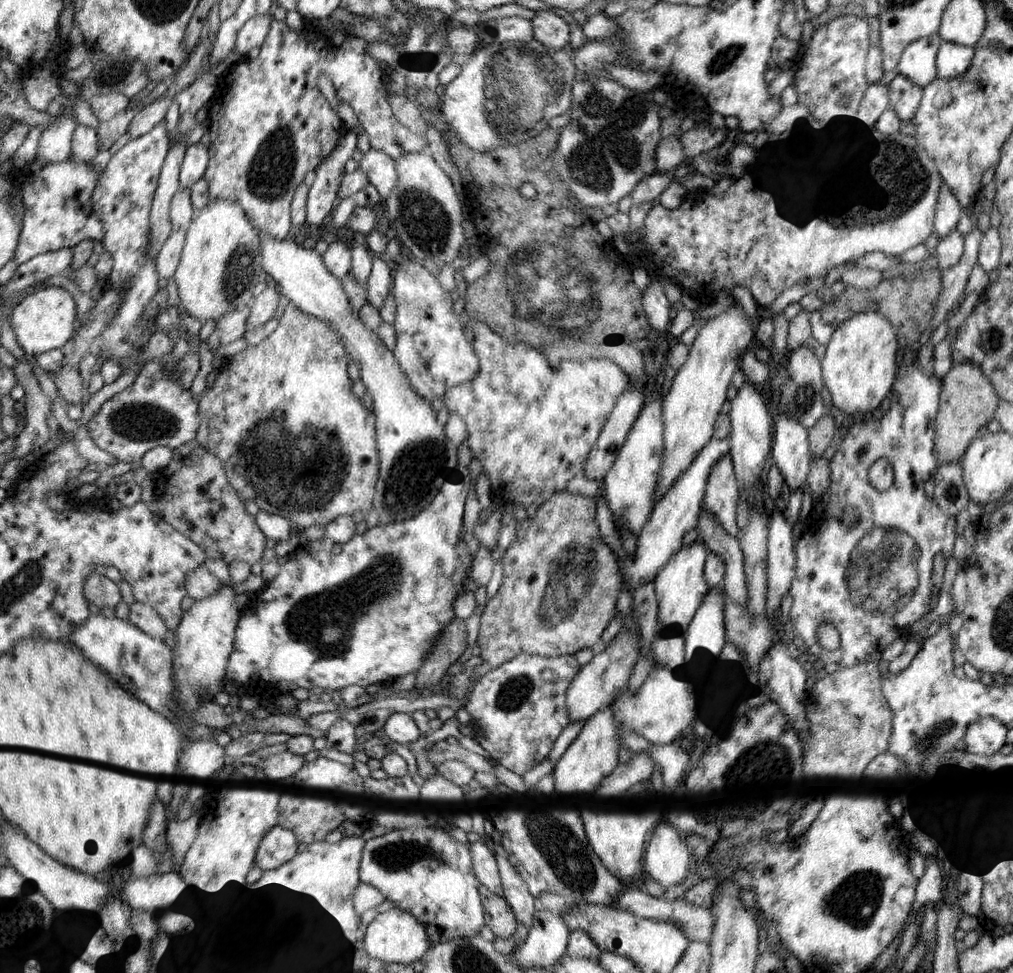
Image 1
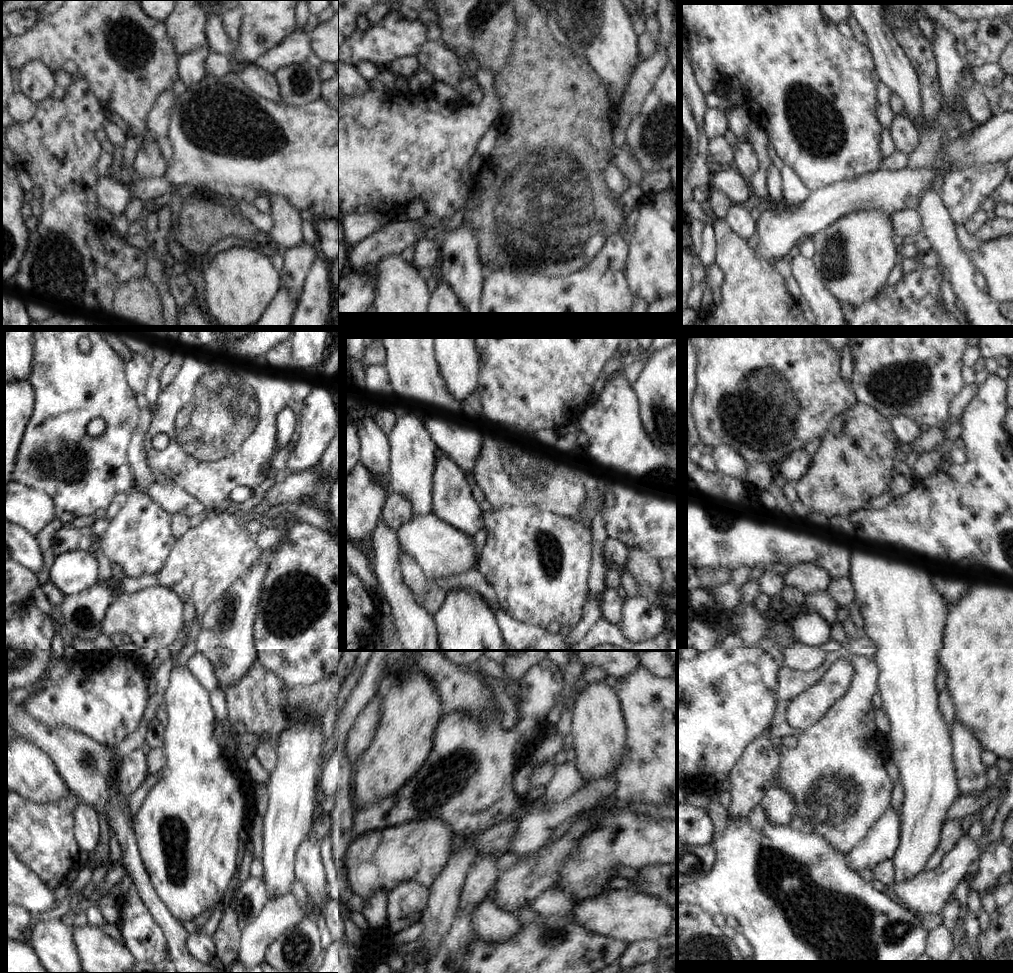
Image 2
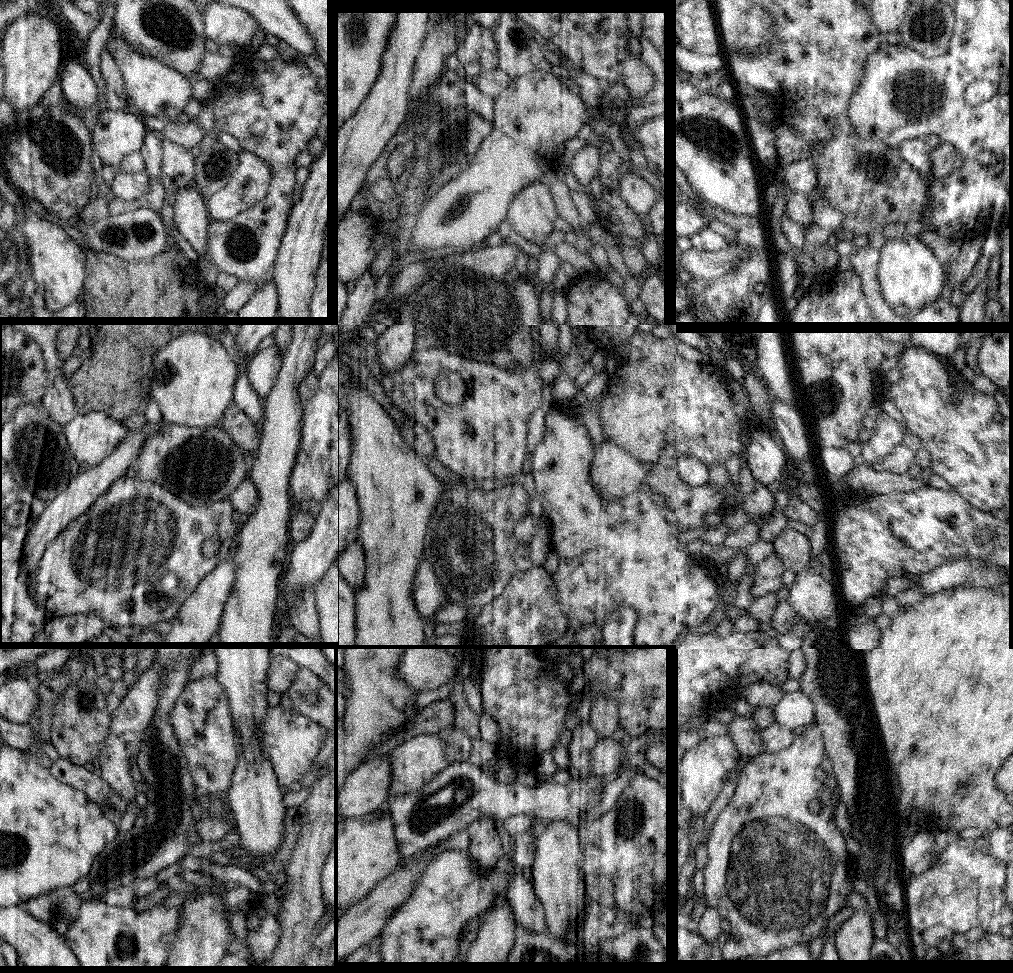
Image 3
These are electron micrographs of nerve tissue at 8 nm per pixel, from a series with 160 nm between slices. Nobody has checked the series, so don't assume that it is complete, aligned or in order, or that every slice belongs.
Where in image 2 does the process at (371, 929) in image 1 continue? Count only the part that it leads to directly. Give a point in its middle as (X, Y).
(631, 917)

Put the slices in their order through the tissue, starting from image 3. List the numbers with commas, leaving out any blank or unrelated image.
3, 2, 1

